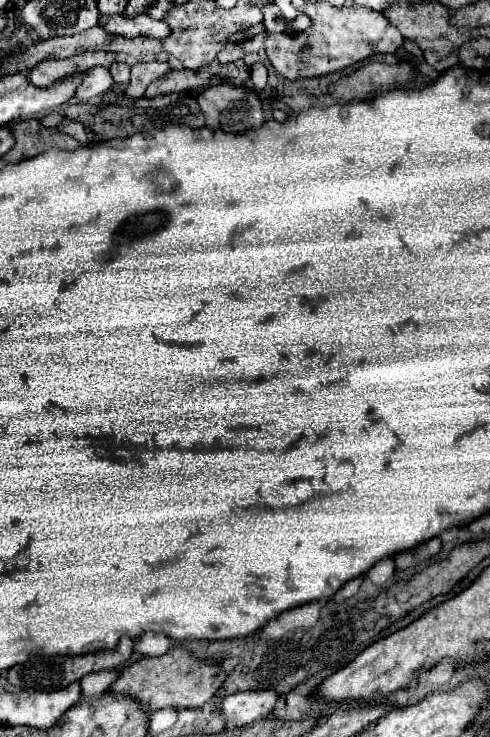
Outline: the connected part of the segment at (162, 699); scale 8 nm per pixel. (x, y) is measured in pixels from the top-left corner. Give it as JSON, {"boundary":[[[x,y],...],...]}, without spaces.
{"boundary":[[[173,646],[167,654],[155,658],[141,658],[131,666],[123,668],[121,676],[109,686],[109,692],[133,696],[145,712],[175,708],[175,710],[191,710],[203,706],[225,680],[225,672],[217,668],[209,660],[197,660],[187,654],[181,646]]]}

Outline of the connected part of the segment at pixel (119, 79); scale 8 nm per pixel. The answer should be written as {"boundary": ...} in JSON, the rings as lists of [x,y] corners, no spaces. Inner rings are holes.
{"boundary":[[[113,62],[111,64],[111,74],[113,74],[113,80],[117,82],[117,84],[127,84],[129,82],[129,66],[125,64],[125,62]]]}

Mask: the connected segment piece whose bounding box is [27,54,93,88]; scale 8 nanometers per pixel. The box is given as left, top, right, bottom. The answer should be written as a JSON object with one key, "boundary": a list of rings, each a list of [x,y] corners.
{"boundary":[[[81,54],[71,56],[71,58],[63,58],[63,60],[43,60],[35,68],[31,68],[27,78],[37,88],[51,88],[57,80],[61,80],[65,76],[71,76],[75,72],[85,72],[91,66],[93,64],[83,66]]]}

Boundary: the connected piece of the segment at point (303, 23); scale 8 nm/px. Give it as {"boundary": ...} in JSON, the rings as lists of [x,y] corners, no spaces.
{"boundary":[[[299,15],[295,20],[289,20],[289,22],[285,22],[285,30],[289,32],[289,30],[297,30],[304,31],[311,25],[311,20],[307,15]]]}

